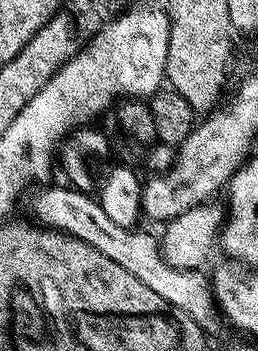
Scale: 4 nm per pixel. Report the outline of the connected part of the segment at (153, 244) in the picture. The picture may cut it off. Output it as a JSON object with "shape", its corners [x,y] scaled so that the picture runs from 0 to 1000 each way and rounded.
{"shape":[[[252,524],[205,527],[151,536],[151,550],[132,561],[128,627],[143,638],[279,667],[345,701],[372,704],[395,726],[415,726],[419,738],[523,783],[527,795],[585,821],[612,846],[713,886],[791,946],[818,954],[841,943],[853,883],[829,849],[818,792],[802,781],[795,786],[787,769],[690,766],[659,755],[624,721],[624,689],[605,670],[597,675],[543,658],[547,652],[496,652],[434,635],[391,570],[364,564],[360,573],[349,550],[314,550],[306,538],[260,533]]]}

